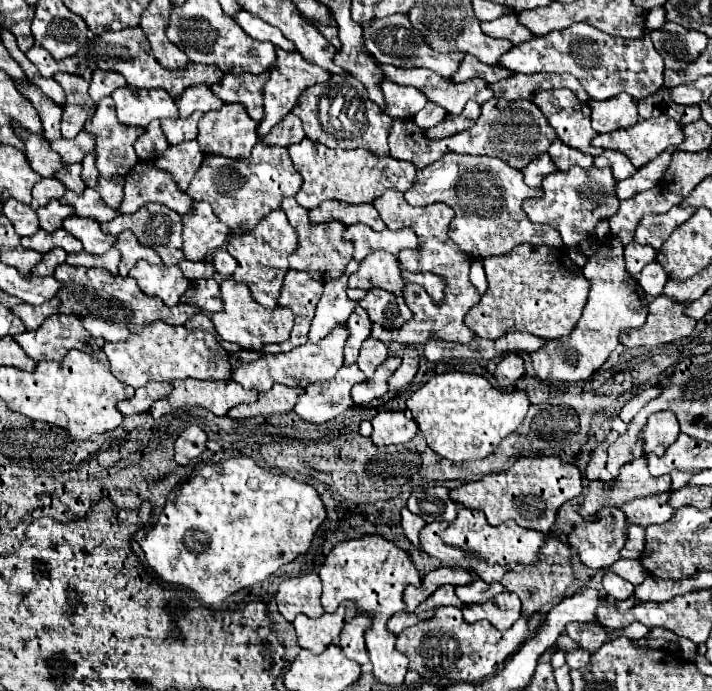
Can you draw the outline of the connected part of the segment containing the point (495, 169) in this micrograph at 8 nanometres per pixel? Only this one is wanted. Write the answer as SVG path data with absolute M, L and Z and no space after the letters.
M446 153L432 165L426 165L426 169L420 169L414 187L404 195L410 205L430 205L438 201L450 205L456 211L456 217L450 221L448 235L474 259L508 253L520 243L564 249L562 237L558 237L556 229L534 225L522 209L522 203L530 197L542 195L542 189L528 187L522 179L522 171L498 161L498 157Z

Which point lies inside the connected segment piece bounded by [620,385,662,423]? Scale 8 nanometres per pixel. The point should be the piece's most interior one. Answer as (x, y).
(636, 403)

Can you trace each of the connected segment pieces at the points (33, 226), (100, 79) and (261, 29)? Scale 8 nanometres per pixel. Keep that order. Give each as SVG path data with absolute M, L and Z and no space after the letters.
M8 199L2 205L2 215L6 215L10 219L16 233L22 235L22 237L24 235L34 235L40 229L34 209L30 205L24 205L24 203L16 201L16 199Z
M96 69L90 81L90 97L94 103L98 103L102 97L112 95L112 91L118 87L126 87L126 79L120 73Z
M240 11L240 13L234 17L234 21L236 21L250 37L254 37L254 39L258 39L258 41L270 41L270 43L274 43L276 47L278 47L278 43L286 47L286 39L282 37L282 33L280 33L276 27L272 27L272 25L268 25L266 21L250 15L248 11Z

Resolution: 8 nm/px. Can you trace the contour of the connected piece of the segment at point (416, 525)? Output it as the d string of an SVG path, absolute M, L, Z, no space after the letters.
M406 507L402 509L402 529L414 547L420 547L418 545L418 529L422 529L422 525L426 525L426 521L422 521L422 517L410 513Z

